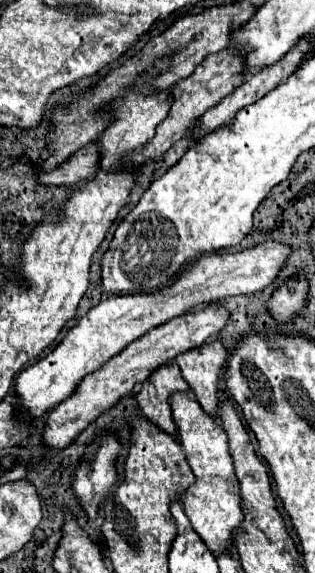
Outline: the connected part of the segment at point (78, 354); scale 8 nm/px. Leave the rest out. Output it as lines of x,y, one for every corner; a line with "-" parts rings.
264,242
238,254
210,254
194,262
172,286
150,294
124,294
110,296
98,306
88,310
64,336
64,340
42,360
24,368
16,378
16,394
20,396
18,408
28,410
30,418
38,418
66,400
78,382
98,370
108,358
122,352
130,342
144,336
150,328
160,326
174,316
180,316
196,306
206,306
214,300
238,294
252,294
266,288
282,270
290,248
280,242

